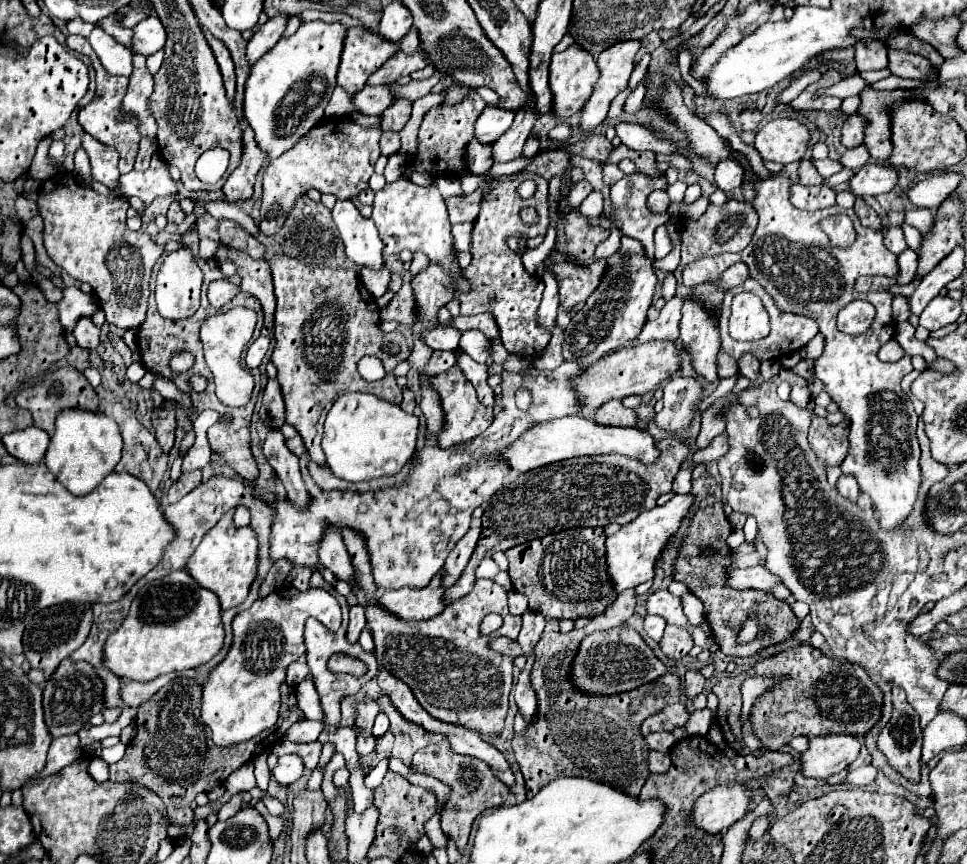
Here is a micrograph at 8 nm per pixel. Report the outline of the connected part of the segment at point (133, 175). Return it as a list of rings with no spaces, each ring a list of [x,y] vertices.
[[[166,166],[160,169],[144,171],[144,173],[138,173],[138,171],[130,171],[126,175],[120,175],[120,181],[118,181],[118,189],[122,195],[130,197],[130,195],[136,195],[144,201],[145,209],[149,204],[154,201],[156,193],[176,193],[176,185],[174,181],[170,179],[169,171]]]

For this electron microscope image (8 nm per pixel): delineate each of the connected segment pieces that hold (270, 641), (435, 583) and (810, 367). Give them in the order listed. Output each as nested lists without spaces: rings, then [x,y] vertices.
[[[282,587],[270,593],[264,599],[254,601],[254,605],[248,611],[242,611],[234,617],[234,643],[226,659],[212,669],[208,681],[202,685],[202,719],[212,731],[212,741],[218,747],[232,747],[242,741],[250,741],[260,731],[270,729],[278,719],[280,709],[280,685],[286,677],[286,667],[296,661],[304,653],[304,621],[308,617],[316,617],[320,623],[324,623],[330,631],[336,631],[340,627],[340,607],[336,599],[324,591],[324,589],[308,589],[298,591],[294,587]]]
[[[444,569],[436,573],[436,577],[422,589],[416,587],[400,587],[400,589],[388,589],[380,595],[380,605],[384,605],[388,611],[396,613],[398,617],[410,621],[420,619],[432,619],[440,611],[444,611],[444,587],[442,587]]]
[[[806,359],[806,361],[800,361],[796,367],[792,367],[794,373],[798,373],[800,377],[804,379],[810,379],[814,375],[814,359]]]

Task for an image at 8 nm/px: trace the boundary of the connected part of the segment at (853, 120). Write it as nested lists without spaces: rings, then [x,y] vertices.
[[[852,113],[842,127],[842,143],[848,149],[858,147],[864,141],[864,127],[866,127],[866,119],[860,113]]]

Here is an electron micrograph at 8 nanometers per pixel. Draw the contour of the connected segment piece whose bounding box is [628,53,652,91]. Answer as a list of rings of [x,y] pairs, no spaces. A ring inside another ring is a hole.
[[[646,53],[643,55],[640,62],[637,65],[635,65],[628,83],[632,91],[635,90],[639,82],[644,80],[645,75],[647,74],[651,59],[652,59],[651,55],[649,53]]]

